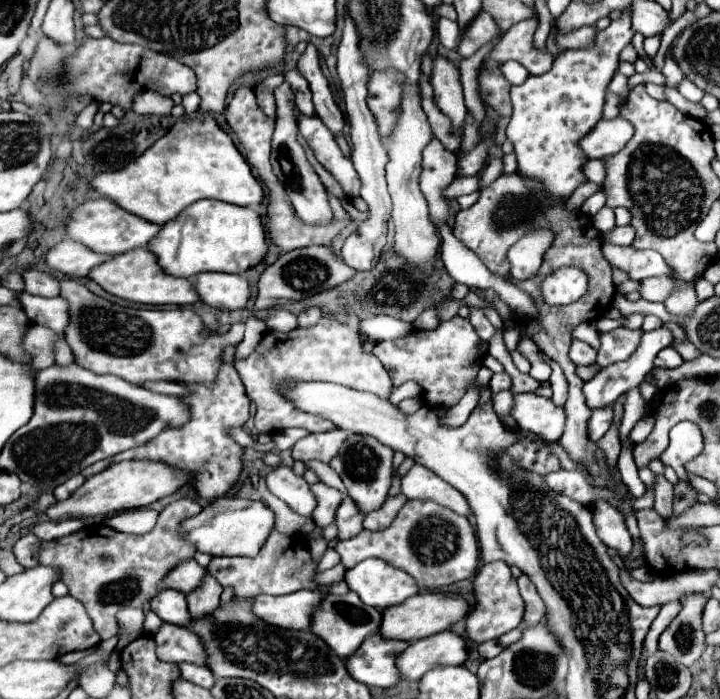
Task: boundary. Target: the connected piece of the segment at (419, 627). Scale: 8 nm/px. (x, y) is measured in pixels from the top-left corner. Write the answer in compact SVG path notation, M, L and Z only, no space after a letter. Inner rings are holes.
M424 591L424 593L410 597L408 601L400 603L400 605L390 605L384 611L384 619L380 623L378 633L384 633L384 637L392 637L398 641L416 641L416 639L446 631L450 625L454 625L466 613L468 613L468 603L462 597Z

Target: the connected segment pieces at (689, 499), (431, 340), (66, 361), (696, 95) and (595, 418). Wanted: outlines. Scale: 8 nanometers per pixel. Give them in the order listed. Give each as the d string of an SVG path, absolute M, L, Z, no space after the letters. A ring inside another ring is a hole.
M678 481L674 485L674 505L672 505L674 515L678 517L686 513L694 503L698 503L696 497L698 497L698 491L688 481Z
M452 317L440 323L436 329L414 329L406 337L396 341L380 341L374 347L374 355L382 361L392 377L394 387L414 379L424 389L424 399L430 407L452 407L460 401L466 387L474 381L482 367L482 357L488 353L488 345L482 345L480 337L472 329L468 319Z
M62 335L54 341L54 361L56 361L58 365L70 365L70 363L74 363L72 351L70 351L70 347L64 343L64 337L62 337Z
M684 78L676 87L678 92L683 95L688 101L699 103L702 99L702 91L694 85L693 82Z
M596 409L596 411L592 411L592 415L588 419L588 439L594 443L596 439L604 437L610 423L612 423L612 409Z

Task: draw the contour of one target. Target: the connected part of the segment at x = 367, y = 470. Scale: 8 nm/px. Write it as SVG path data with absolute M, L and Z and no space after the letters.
M348 433L348 441L344 441L344 445L340 447L340 453L330 461L330 467L340 475L340 479L346 485L348 495L356 501L362 513L370 513L384 503L390 489L392 473L394 473L392 455L394 451L382 445L380 441L376 441L374 437Z

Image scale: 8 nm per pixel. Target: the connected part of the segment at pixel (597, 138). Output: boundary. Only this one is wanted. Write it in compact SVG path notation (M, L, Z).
M616 117L612 121L598 121L596 129L592 129L592 133L580 141L580 149L584 149L584 155L588 159L600 159L618 153L632 135L632 125L622 117Z

